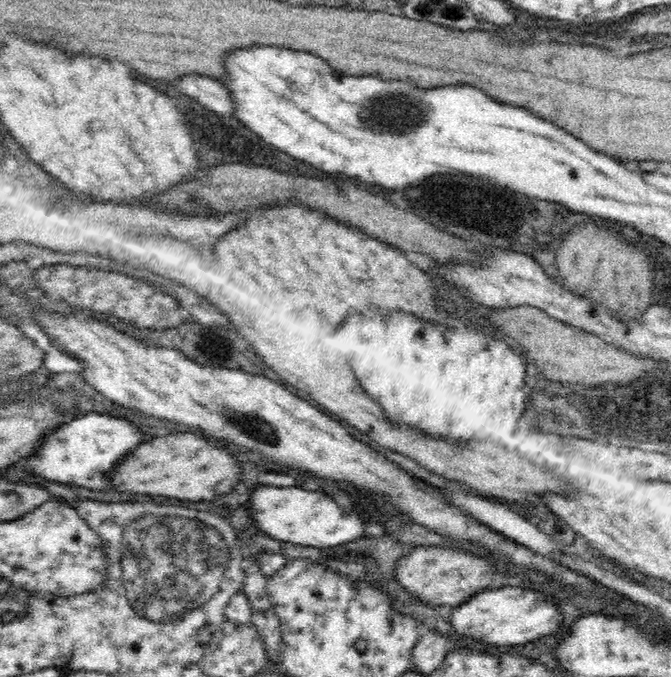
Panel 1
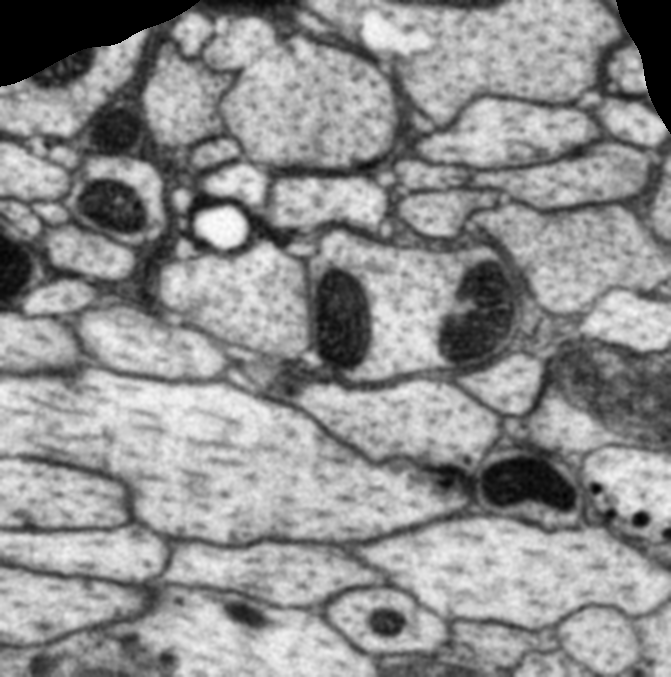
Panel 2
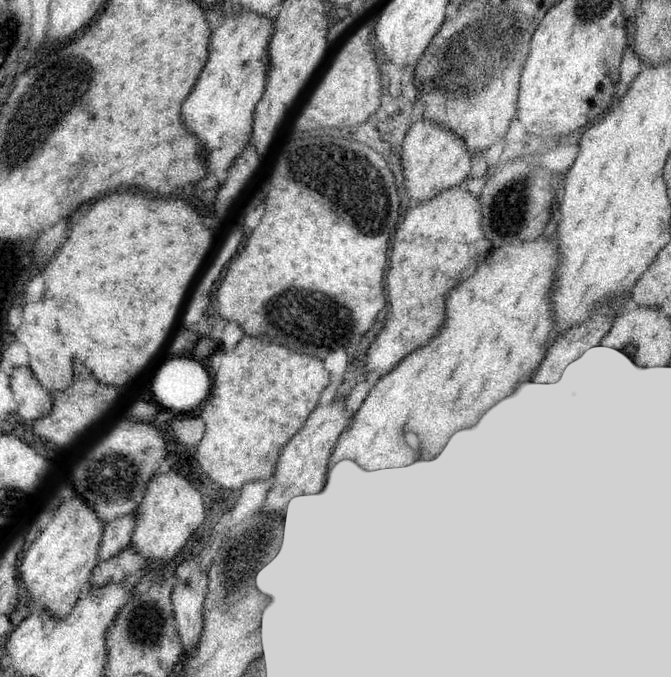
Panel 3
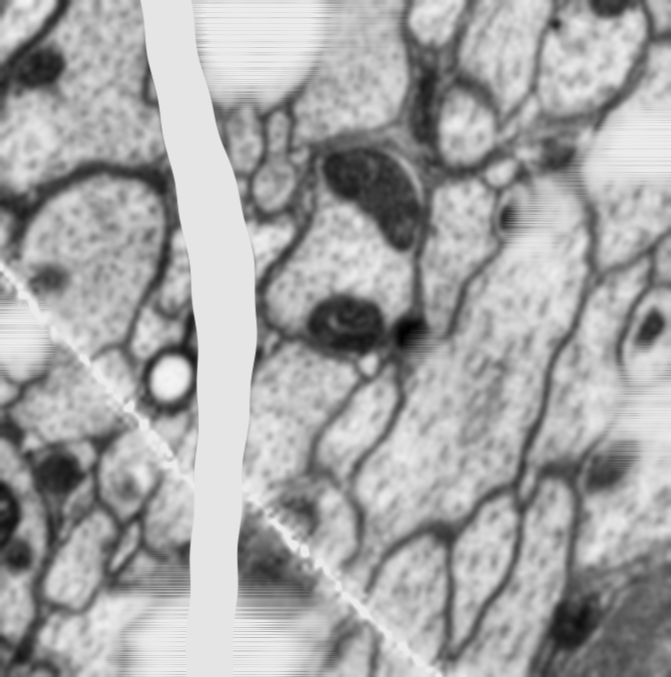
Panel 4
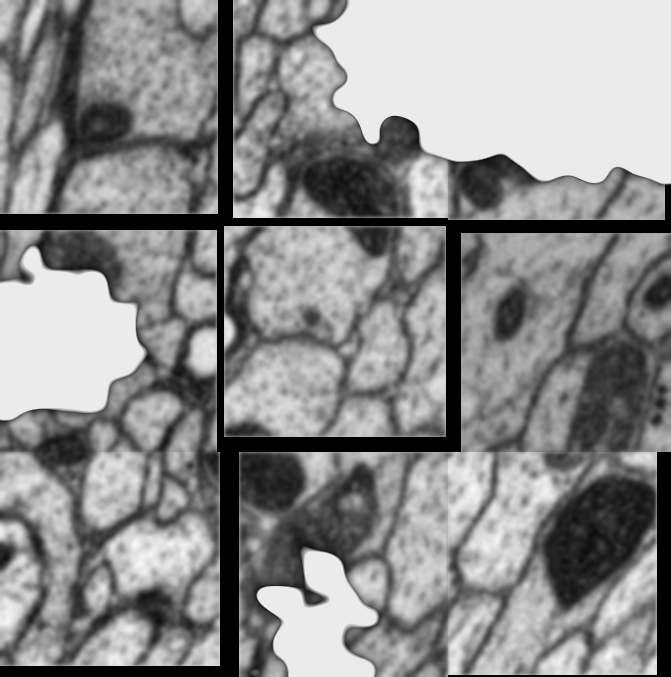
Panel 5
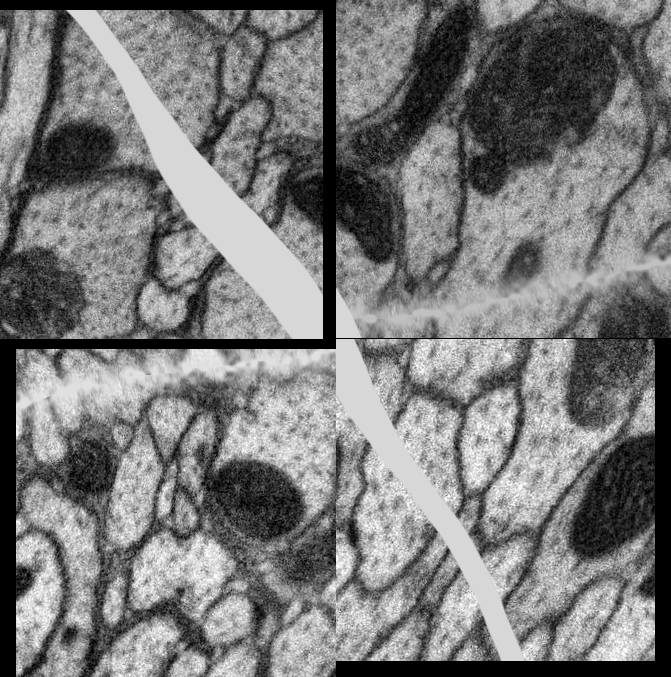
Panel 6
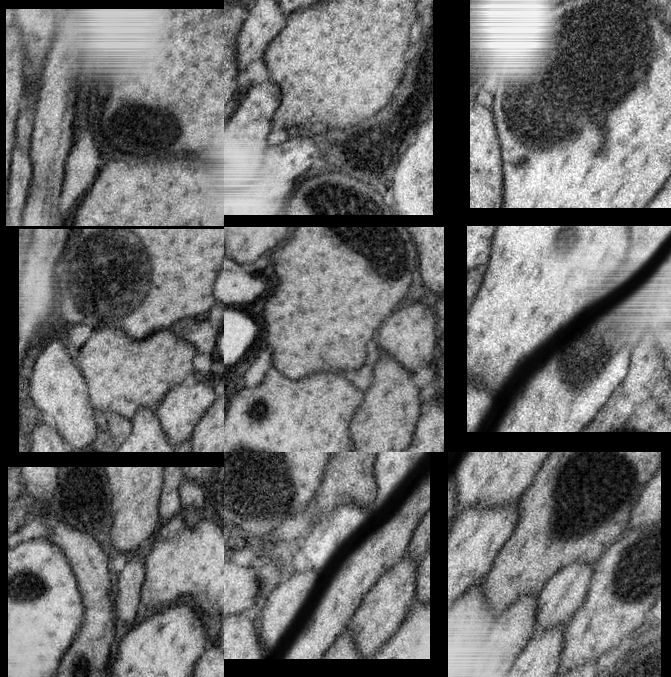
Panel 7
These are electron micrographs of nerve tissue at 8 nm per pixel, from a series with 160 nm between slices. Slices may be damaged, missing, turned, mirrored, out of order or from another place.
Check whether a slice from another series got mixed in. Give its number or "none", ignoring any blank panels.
1

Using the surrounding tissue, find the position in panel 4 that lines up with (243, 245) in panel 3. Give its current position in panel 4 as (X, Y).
(288, 252)

